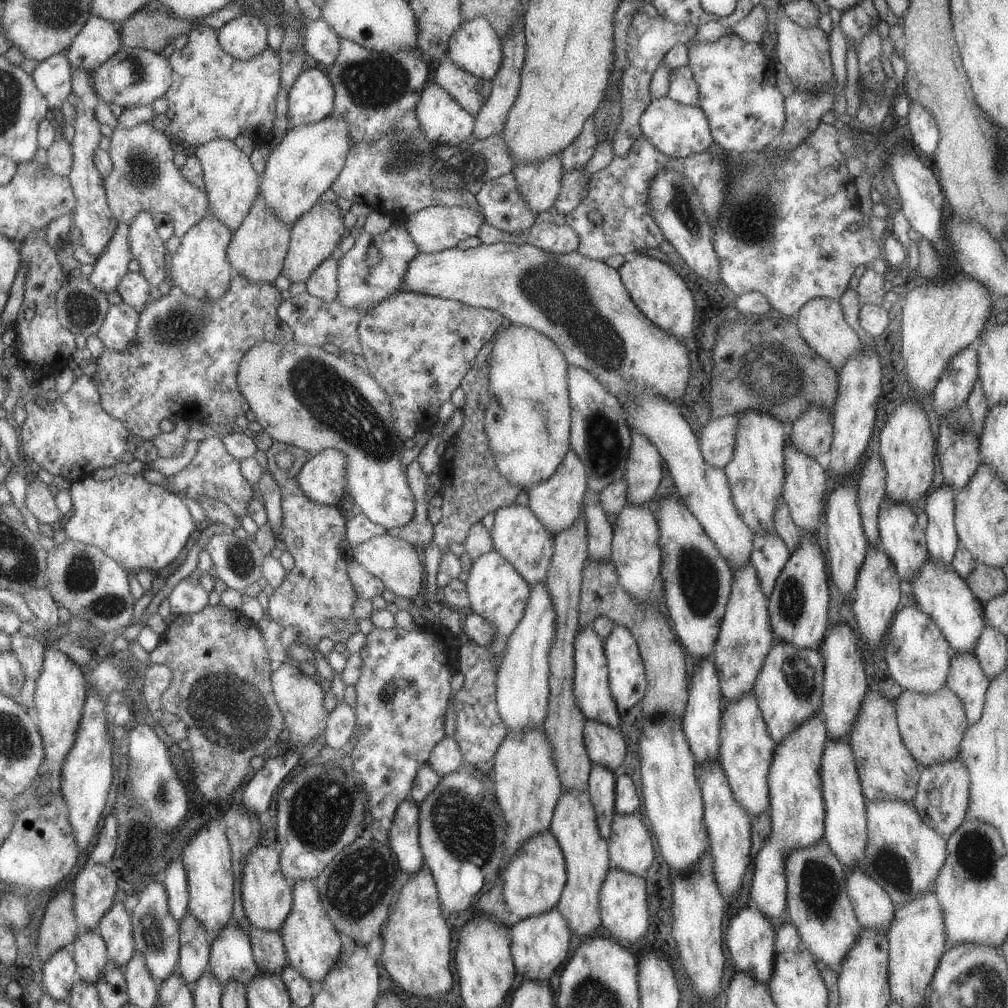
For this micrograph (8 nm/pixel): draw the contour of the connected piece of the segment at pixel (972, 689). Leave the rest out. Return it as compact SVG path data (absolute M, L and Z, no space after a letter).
M955 652L950 661L947 685L961 698L970 725L981 719L990 681L974 653Z

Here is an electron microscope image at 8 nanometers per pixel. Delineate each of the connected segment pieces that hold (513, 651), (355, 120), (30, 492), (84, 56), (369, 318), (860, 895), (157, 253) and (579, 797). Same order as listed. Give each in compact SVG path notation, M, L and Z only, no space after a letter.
M536 583L522 620L510 635L497 670L497 709L508 729L540 727L547 715L550 696L549 652L555 635L555 612L548 587Z
M338 38L340 50L336 62L328 67L328 78L335 90L334 110L332 116L338 116L348 124L348 134L352 144L358 142L374 142L386 132L392 123L407 110L414 109L419 101L421 92L428 80L428 64L422 60L417 50L402 48L394 52L372 52L364 46L346 38Z
M31 477L27 486L26 506L39 522L58 527L62 518L59 513L55 498L52 498L50 485L46 485Z
M92 15L70 44L66 56L73 69L92 73L121 48L118 25Z
M404 290L394 296L386 296L378 306L362 314L358 324L362 356L369 372L387 394L395 429L404 442L436 421L440 406L450 400L452 392L461 386L464 375L478 356L478 351L501 326L502 317L498 311Z
M852 867L846 872L848 896L861 926L888 934L896 912L890 896L868 877L863 867Z
M140 212L129 225L128 248L132 260L140 264L140 273L150 287L158 287L166 279L165 242L158 236L154 215Z
M566 789L561 792L550 829L564 853L568 873L557 907L565 916L572 934L582 938L593 936L595 929L602 925L599 892L611 867L611 860L608 841L600 834L597 812L588 789Z

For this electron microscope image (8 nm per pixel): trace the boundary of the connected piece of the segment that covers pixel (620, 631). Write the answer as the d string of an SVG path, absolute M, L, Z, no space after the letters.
M616 624L603 641L604 652L609 666L609 683L612 696L616 701L619 713L622 715L628 708L645 698L647 691L647 676L637 640L632 633L622 625Z

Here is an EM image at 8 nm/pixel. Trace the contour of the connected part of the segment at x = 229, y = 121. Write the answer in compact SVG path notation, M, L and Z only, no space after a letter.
M200 24L196 30L188 34L189 42L182 50L175 50L168 57L170 68L172 68L172 84L167 91L169 110L166 113L170 119L168 134L178 138L182 147L189 146L198 148L210 140L224 138L224 140L235 141L243 136L252 139L255 146L268 143L268 137L273 132L274 120L276 119L277 96L281 90L279 50L266 48L260 56L254 56L252 60L244 62L233 58L224 52L216 30Z

